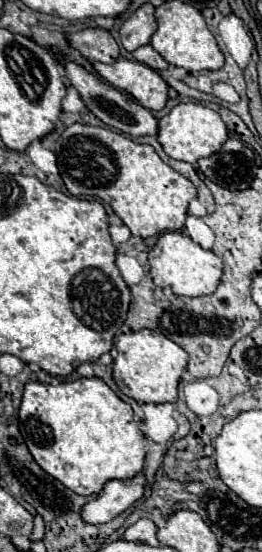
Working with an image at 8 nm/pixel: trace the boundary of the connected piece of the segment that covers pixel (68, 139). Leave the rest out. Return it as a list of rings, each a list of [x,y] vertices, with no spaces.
[[[74,123],[56,141],[54,149],[58,157],[58,169],[66,189],[76,197],[96,197],[112,207],[112,211],[124,221],[124,225],[138,237],[152,237],[164,231],[180,231],[184,227],[186,209],[190,199],[196,197],[196,187],[178,171],[168,167],[150,145],[140,145],[106,127],[92,127]]]

